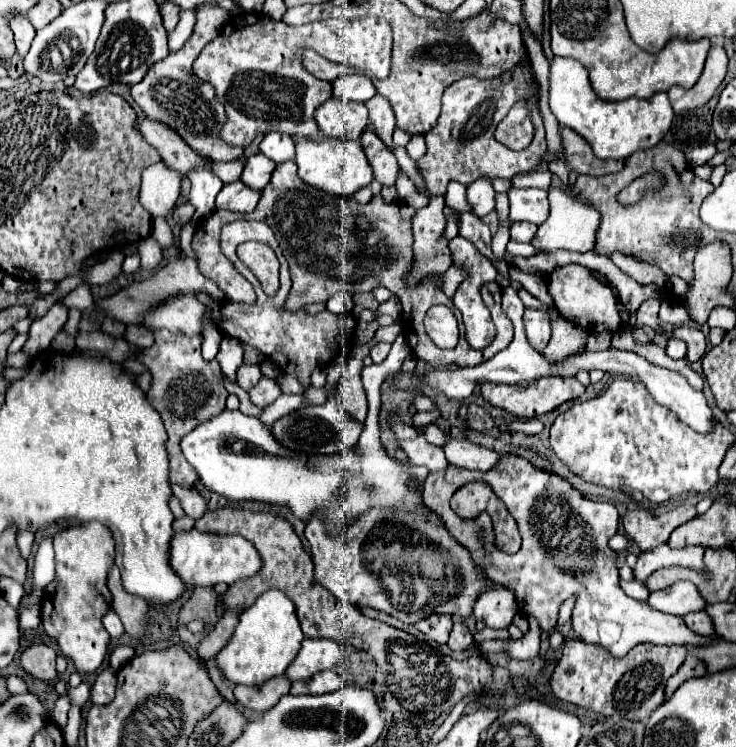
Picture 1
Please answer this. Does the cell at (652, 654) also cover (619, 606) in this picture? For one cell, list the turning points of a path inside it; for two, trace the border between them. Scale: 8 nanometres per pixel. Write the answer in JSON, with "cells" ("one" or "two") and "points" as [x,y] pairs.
{"cells":"two","points":[[599,647],[608,651],[613,657],[618,658],[627,655],[639,643],[647,642],[660,646],[685,646],[688,648]]}

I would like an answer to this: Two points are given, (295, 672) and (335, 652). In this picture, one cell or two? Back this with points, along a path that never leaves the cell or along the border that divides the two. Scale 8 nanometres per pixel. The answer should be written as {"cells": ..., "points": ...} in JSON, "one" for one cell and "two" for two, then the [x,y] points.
{"cells":"one","points":[[296,667],[320,644]]}

